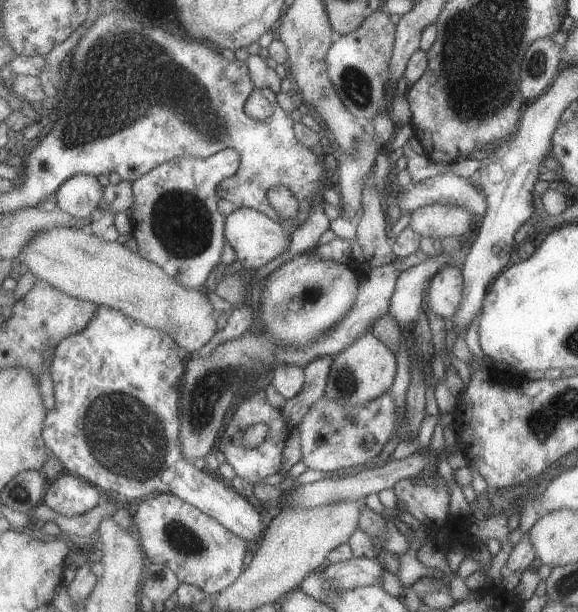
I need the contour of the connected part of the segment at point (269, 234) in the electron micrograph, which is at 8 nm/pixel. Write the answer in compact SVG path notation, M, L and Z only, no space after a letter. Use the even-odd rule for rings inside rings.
M240 208L227 216L227 238L244 267L244 273L250 276L254 271L272 263L280 254L287 252L293 244L293 237L282 225L267 213L252 209Z

